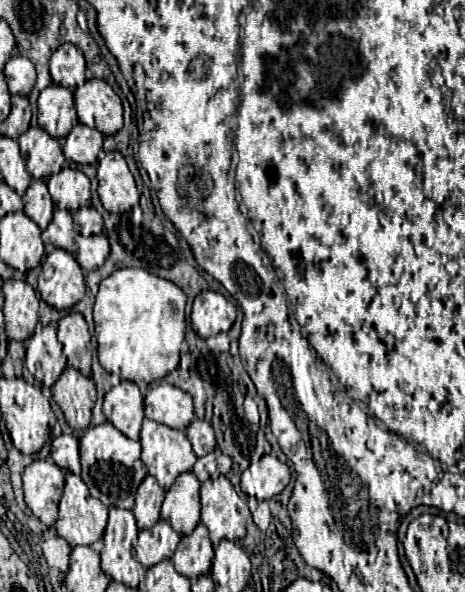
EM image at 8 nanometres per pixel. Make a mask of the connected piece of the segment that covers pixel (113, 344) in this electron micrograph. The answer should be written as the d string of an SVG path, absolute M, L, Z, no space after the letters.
M121 268L113 272L99 284L99 292L93 306L93 320L99 344L99 362L107 372L117 374L121 380L151 384L179 366L179 350L185 338L185 294L171 280L163 280L141 268Z

